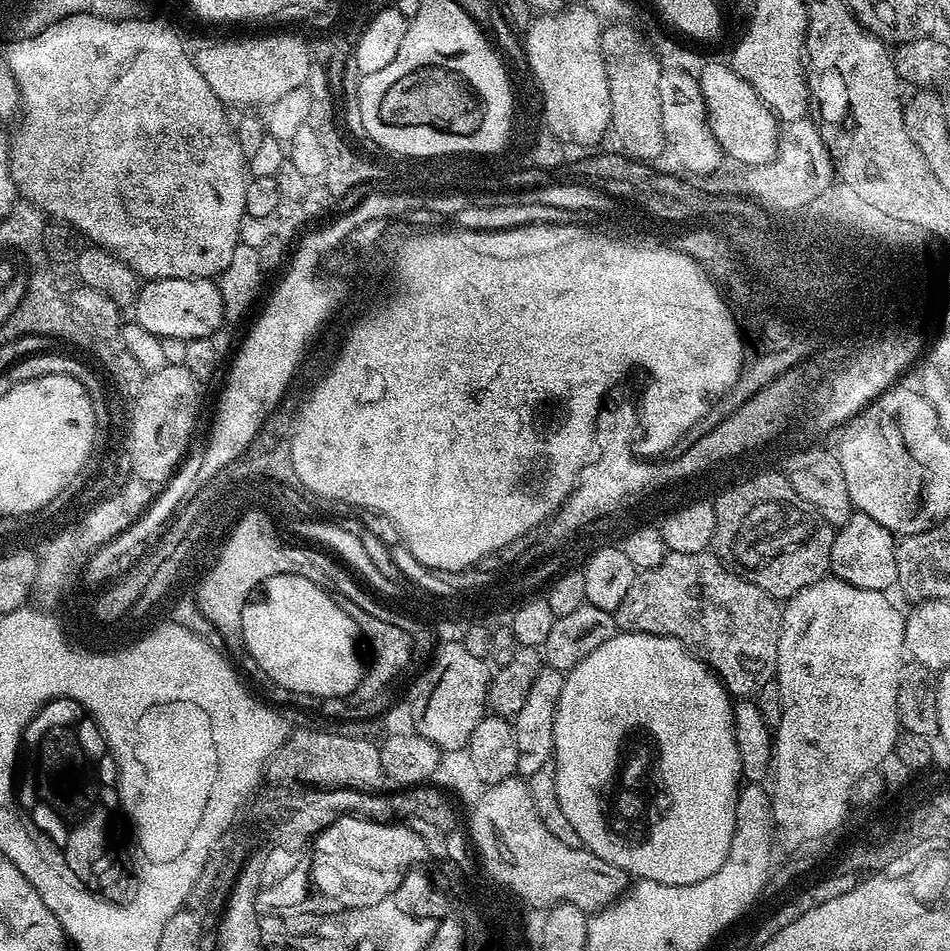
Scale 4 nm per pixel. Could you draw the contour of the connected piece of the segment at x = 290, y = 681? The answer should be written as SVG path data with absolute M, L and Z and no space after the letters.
M286 573L281 576L270 577L259 589L258 595L248 601L240 615L240 625L244 631L244 641L248 647L248 652L254 658L254 662L258 662L258 666L264 671L264 675L269 681L272 679L278 687L285 688L288 692L297 692L300 696L321 696L325 702L351 697L355 693L352 691L355 688L357 691L361 687L366 671L366 664L365 661L364 664L360 661L360 648L356 645L356 636L358 640L356 621L352 619L351 611L347 607L344 609L342 605L336 604L335 598L337 599L331 591L325 590L312 581L308 581L306 577Z

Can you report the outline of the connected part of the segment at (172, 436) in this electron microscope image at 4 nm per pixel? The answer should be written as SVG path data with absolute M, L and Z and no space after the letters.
M166 364L147 379L136 405L132 442L132 460L135 461L136 472L144 479L171 480L174 476L172 471L181 467L189 451L188 443L192 440L196 419L200 416L200 388L201 381L196 380L184 364Z

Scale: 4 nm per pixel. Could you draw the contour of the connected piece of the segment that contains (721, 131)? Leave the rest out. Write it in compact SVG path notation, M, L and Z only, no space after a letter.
M712 60L698 71L702 98L708 115L708 125L718 142L721 153L741 166L770 163L777 158L780 129L776 115L754 94L754 86L738 74L727 63Z

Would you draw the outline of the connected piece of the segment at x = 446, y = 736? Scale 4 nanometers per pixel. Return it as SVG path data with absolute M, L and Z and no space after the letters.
M445 643L436 652L436 665L428 676L428 689L424 692L424 705L418 717L424 721L420 728L428 732L428 740L436 745L441 753L467 749L474 726L486 714L488 708L488 681L490 668L479 656L470 654L462 647Z

